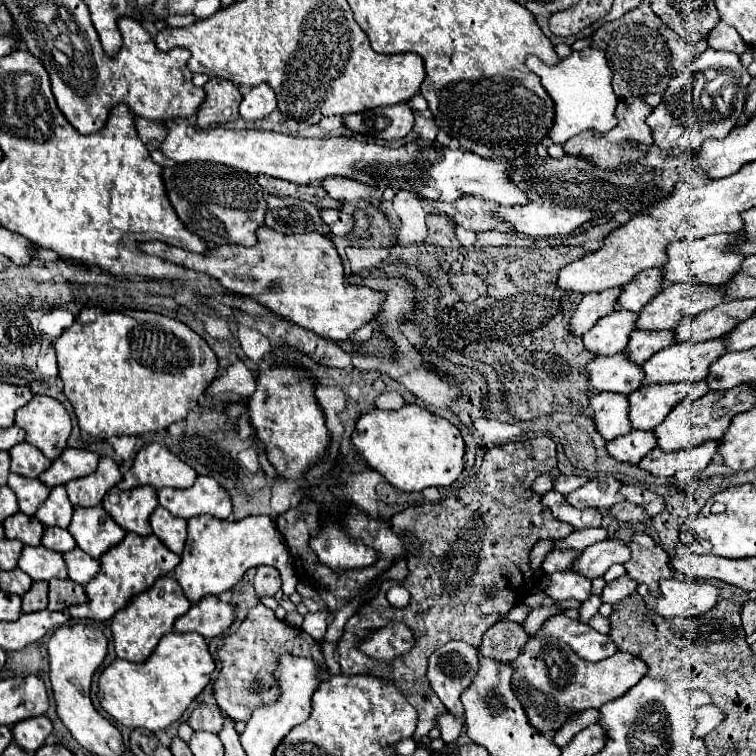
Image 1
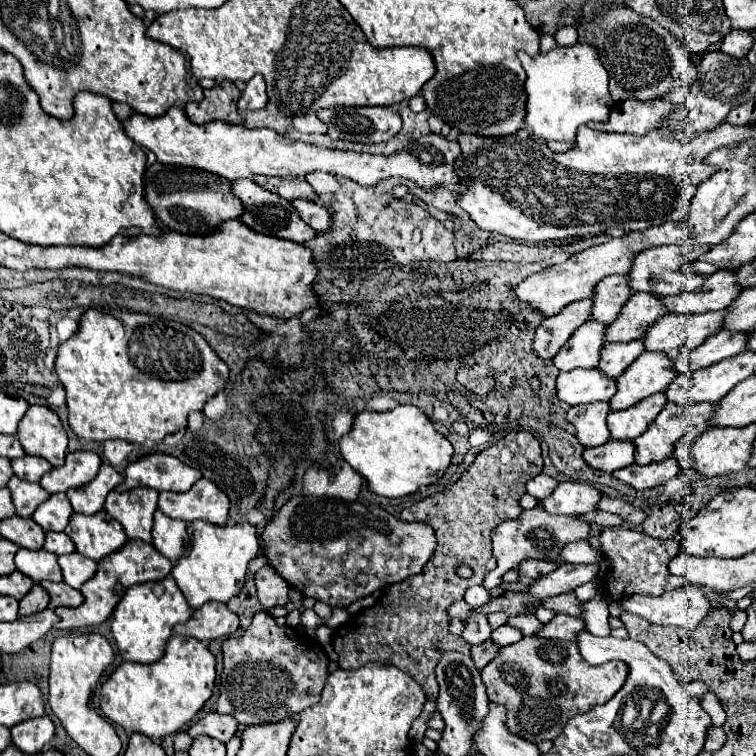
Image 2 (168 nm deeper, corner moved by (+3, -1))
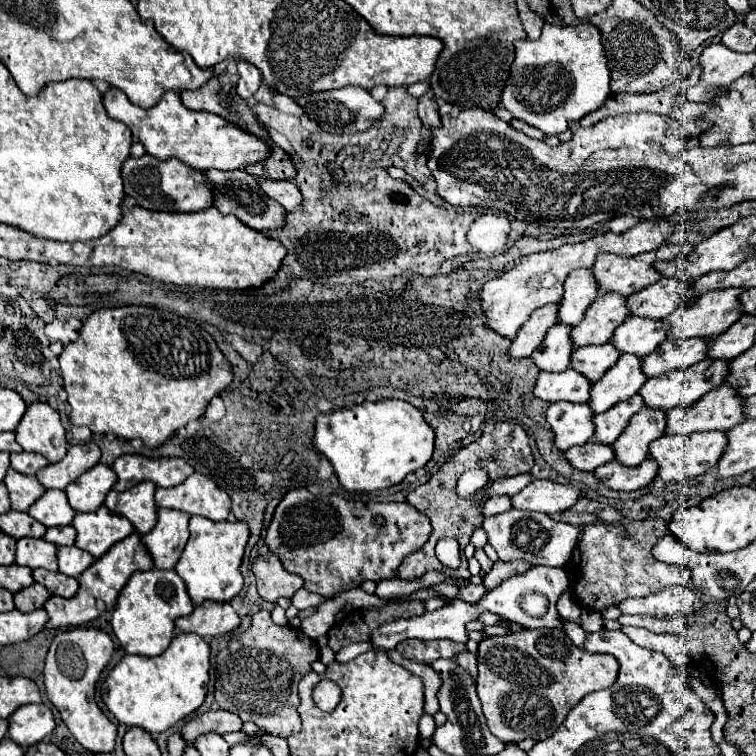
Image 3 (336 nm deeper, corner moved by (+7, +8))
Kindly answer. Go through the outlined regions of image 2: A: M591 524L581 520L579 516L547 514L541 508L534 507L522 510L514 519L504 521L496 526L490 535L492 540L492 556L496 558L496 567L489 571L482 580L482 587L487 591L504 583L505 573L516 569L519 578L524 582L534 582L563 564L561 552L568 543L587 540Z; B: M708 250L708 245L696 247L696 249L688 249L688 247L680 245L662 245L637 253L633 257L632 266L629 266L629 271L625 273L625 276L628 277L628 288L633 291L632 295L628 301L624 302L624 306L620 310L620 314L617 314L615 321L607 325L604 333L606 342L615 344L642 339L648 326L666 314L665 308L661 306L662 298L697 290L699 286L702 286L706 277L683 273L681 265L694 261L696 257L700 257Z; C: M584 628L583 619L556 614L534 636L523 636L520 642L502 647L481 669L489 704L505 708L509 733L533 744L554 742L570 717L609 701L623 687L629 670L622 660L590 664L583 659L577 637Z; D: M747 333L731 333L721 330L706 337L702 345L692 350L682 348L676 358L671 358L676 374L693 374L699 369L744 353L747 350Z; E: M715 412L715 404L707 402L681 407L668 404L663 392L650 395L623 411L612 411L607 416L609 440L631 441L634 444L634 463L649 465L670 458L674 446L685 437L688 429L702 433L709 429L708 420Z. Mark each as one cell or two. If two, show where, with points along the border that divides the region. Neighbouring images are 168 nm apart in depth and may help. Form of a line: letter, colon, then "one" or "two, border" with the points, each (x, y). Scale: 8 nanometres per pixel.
A: two, border (558, 564), (541, 559), (527, 559), (515, 568)
B: two, border (633, 292), (647, 292), (661, 298)
C: two, border (534, 636), (560, 638), (576, 643)
D: one
E: two, border (666, 402), (643, 433), (631, 441)

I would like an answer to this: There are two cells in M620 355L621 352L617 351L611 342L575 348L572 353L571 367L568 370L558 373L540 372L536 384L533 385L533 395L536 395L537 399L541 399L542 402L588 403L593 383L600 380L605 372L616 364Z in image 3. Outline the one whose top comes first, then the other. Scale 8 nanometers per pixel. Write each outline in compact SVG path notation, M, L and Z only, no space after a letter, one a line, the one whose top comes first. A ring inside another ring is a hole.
M611 342L586 345L575 348L574 353L572 353L571 367L594 383L616 364L620 355L621 352L617 351Z
M570 367L564 372L541 371L533 385L533 395L541 401L556 403L588 403L593 383Z

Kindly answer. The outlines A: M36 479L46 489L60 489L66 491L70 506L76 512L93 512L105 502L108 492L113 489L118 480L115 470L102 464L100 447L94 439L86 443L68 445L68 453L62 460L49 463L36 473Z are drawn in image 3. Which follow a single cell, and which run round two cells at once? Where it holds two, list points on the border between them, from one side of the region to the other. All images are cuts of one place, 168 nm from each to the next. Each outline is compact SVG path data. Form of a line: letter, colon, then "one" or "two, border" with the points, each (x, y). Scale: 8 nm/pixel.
A: two, border (101, 461), (80, 474), (65, 489)

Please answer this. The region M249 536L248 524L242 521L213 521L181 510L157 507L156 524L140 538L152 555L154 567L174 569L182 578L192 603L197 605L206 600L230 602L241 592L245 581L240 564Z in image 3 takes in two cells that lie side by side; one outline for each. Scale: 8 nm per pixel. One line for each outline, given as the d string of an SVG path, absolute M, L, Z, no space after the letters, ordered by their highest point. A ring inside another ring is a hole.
M157 507L156 524L140 536L154 567L174 569L189 540L190 517L181 510Z
M191 515L189 540L178 563L174 566L174 571L182 578L194 605L206 600L230 602L241 592L245 581L240 573L240 564L243 561L244 548L246 548L249 536L248 524L242 521L213 521L198 515Z

